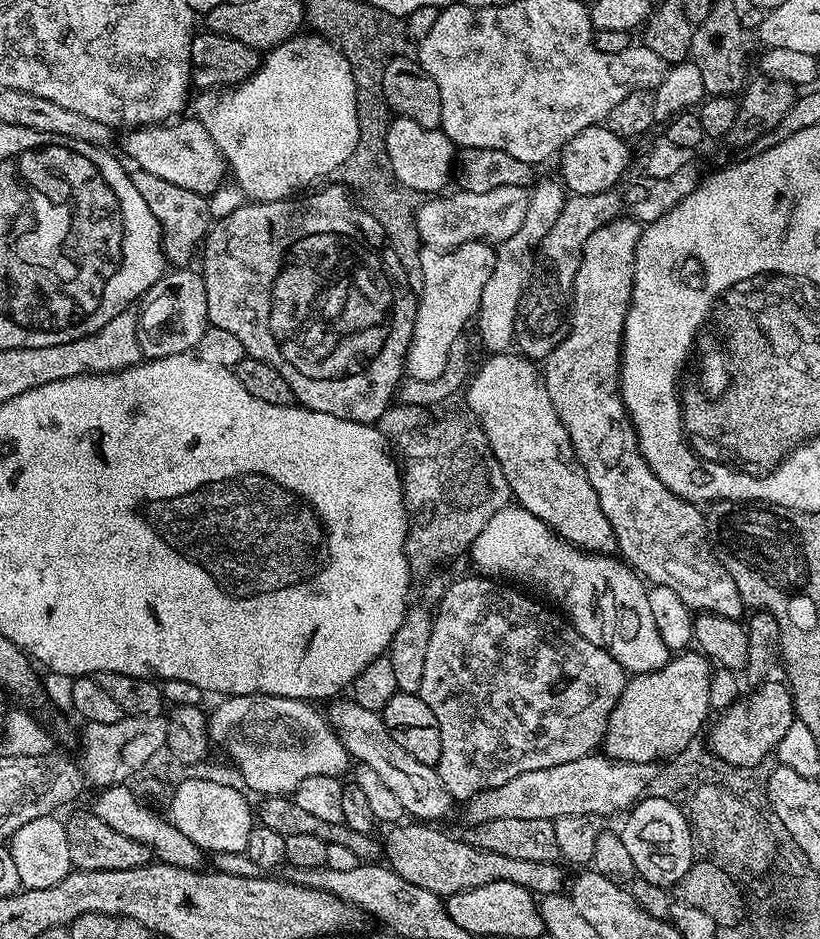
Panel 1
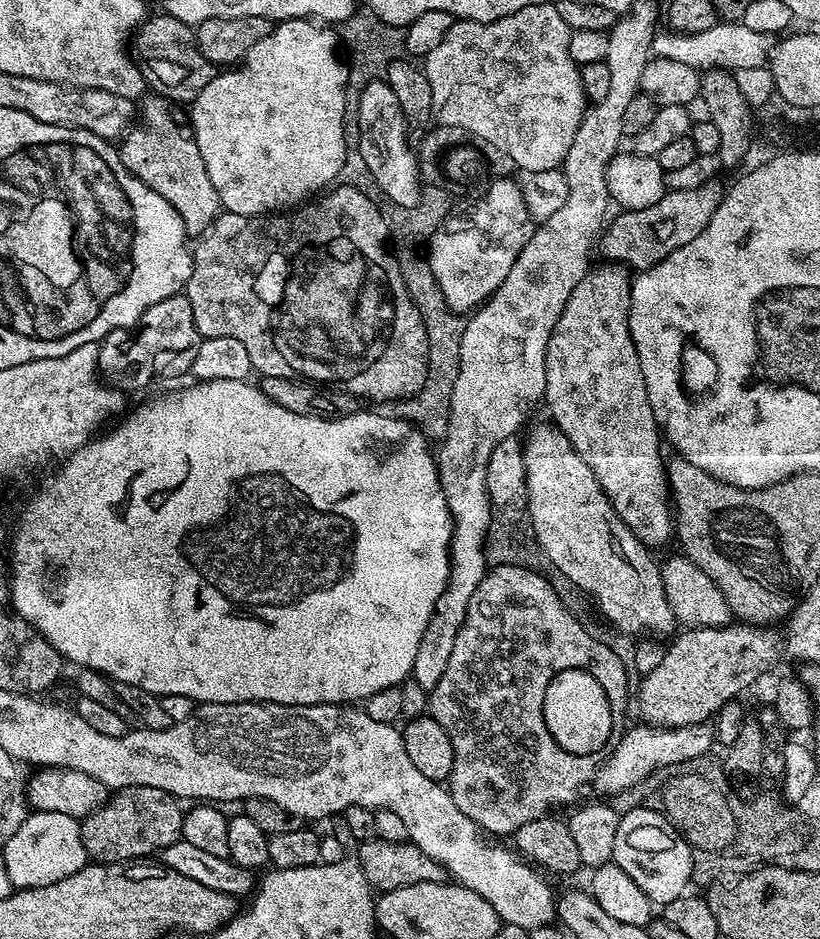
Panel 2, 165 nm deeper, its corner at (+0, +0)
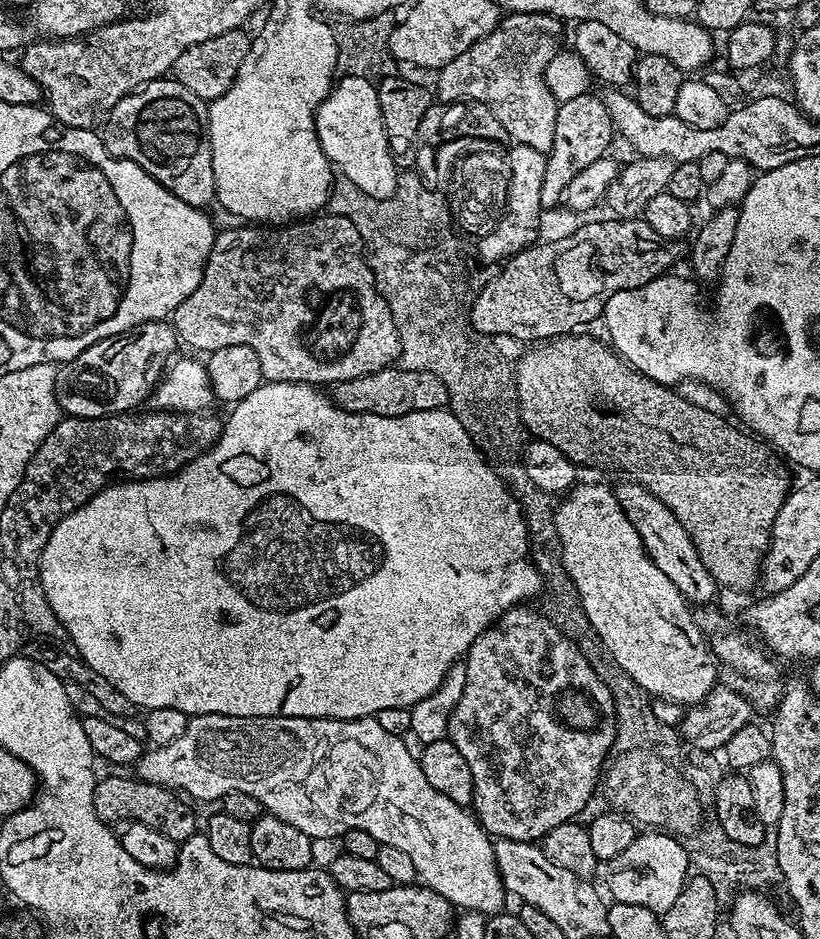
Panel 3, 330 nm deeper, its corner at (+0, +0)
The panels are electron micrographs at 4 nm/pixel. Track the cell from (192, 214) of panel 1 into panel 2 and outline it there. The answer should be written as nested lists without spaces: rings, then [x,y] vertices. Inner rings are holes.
[[[152,94],[144,102],[138,108],[139,123],[129,128],[119,141],[120,160],[134,178],[162,194],[162,198],[178,210],[178,218],[182,218],[189,237],[199,238],[215,222],[222,209],[218,190],[214,190],[214,182],[210,182],[210,174],[206,174],[206,162],[202,162],[196,138],[191,127],[186,126],[189,113],[164,96]],[[140,120],[144,124],[140,124]]]

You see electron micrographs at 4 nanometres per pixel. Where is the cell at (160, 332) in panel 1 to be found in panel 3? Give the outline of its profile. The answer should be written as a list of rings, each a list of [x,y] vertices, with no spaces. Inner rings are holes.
[[[151,320],[134,326],[111,340],[100,340],[94,346],[82,350],[82,354],[59,365],[56,373],[56,399],[60,402],[61,413],[78,418],[102,418],[131,413],[135,409],[132,407],[155,389],[162,373],[177,355],[176,348],[178,349],[178,337],[171,323]]]

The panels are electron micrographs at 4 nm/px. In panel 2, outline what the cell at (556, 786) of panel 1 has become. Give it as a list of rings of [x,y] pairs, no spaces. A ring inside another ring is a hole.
[[[640,722],[637,728],[629,727],[618,746],[607,760],[596,770],[594,785],[601,792],[601,797],[619,797],[627,788],[634,788],[644,783],[659,768],[672,768],[696,762],[700,756],[707,756],[716,743],[716,733],[711,723],[691,724],[677,728],[662,728],[647,722]]]

